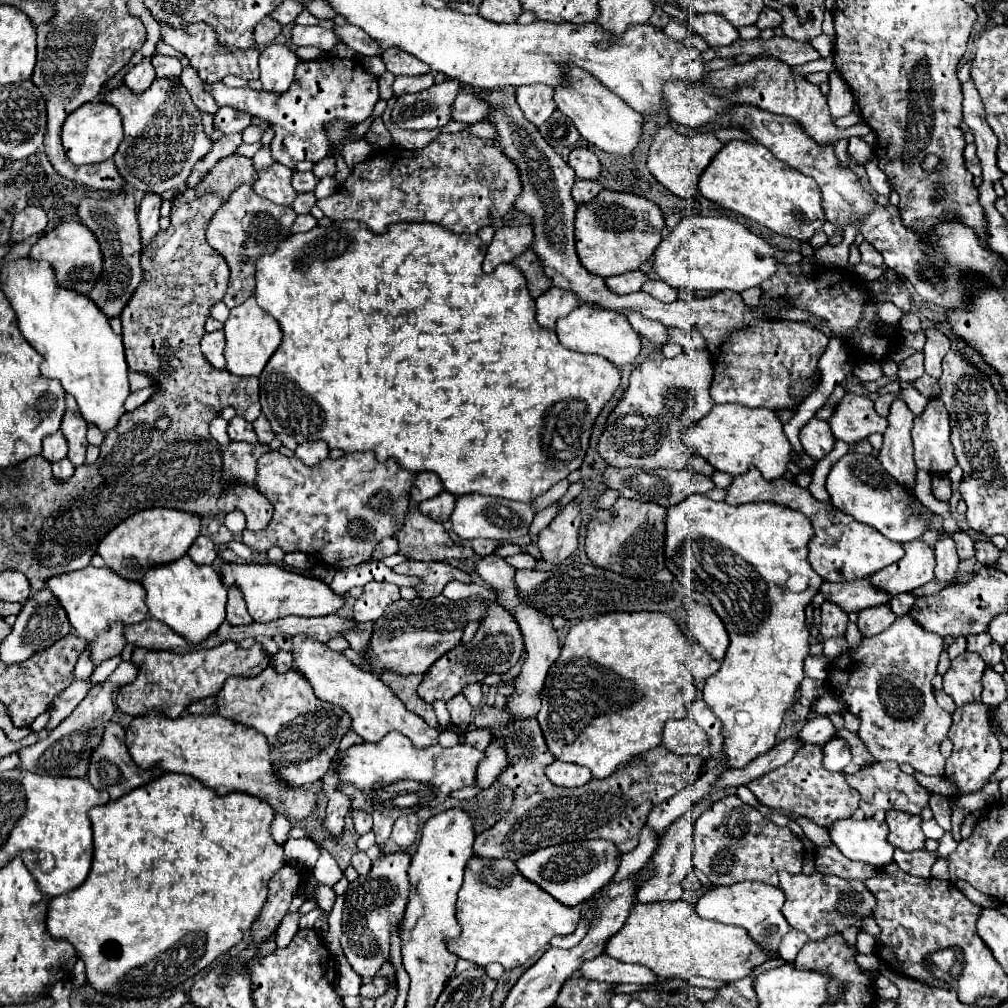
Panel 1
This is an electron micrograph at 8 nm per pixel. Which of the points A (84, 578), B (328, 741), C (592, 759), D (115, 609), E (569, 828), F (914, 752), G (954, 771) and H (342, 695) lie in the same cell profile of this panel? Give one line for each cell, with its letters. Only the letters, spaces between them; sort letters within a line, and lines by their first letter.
A D
B
C
E
F
G
H

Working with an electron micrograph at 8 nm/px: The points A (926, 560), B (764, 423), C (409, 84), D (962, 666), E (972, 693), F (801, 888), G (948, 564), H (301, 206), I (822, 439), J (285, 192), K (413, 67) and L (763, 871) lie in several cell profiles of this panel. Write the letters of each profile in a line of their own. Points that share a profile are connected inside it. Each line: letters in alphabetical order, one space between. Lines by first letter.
A
B
C
D E
F
G
H
I
J
K
L

